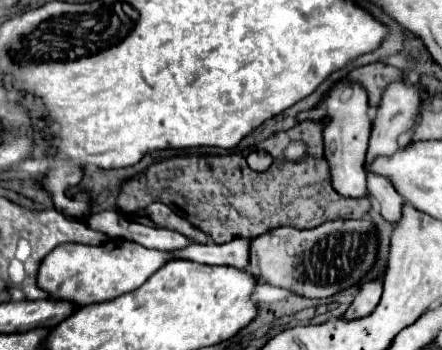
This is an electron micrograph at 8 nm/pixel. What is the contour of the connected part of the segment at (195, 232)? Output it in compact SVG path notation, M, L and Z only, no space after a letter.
M153 203L153 205L149 205L149 207L145 209L145 215L147 215L157 227L177 231L177 233L185 235L187 239L191 239L193 243L201 243L201 245L209 243L209 237L207 237L201 229L193 227L187 219L179 217L177 213L173 213L173 211L171 211L167 205L163 205L163 203Z

